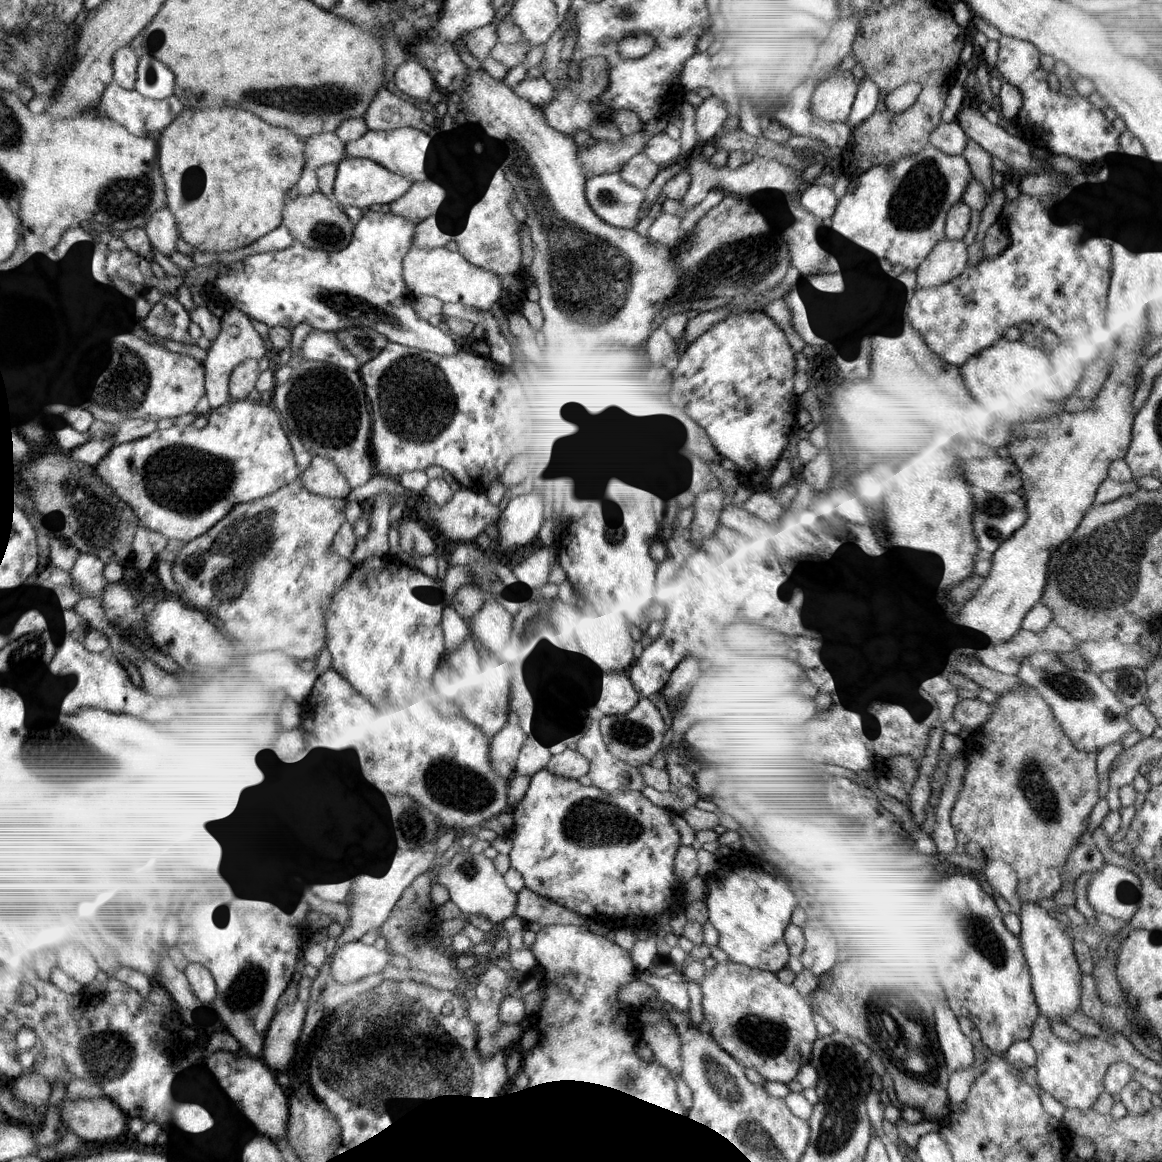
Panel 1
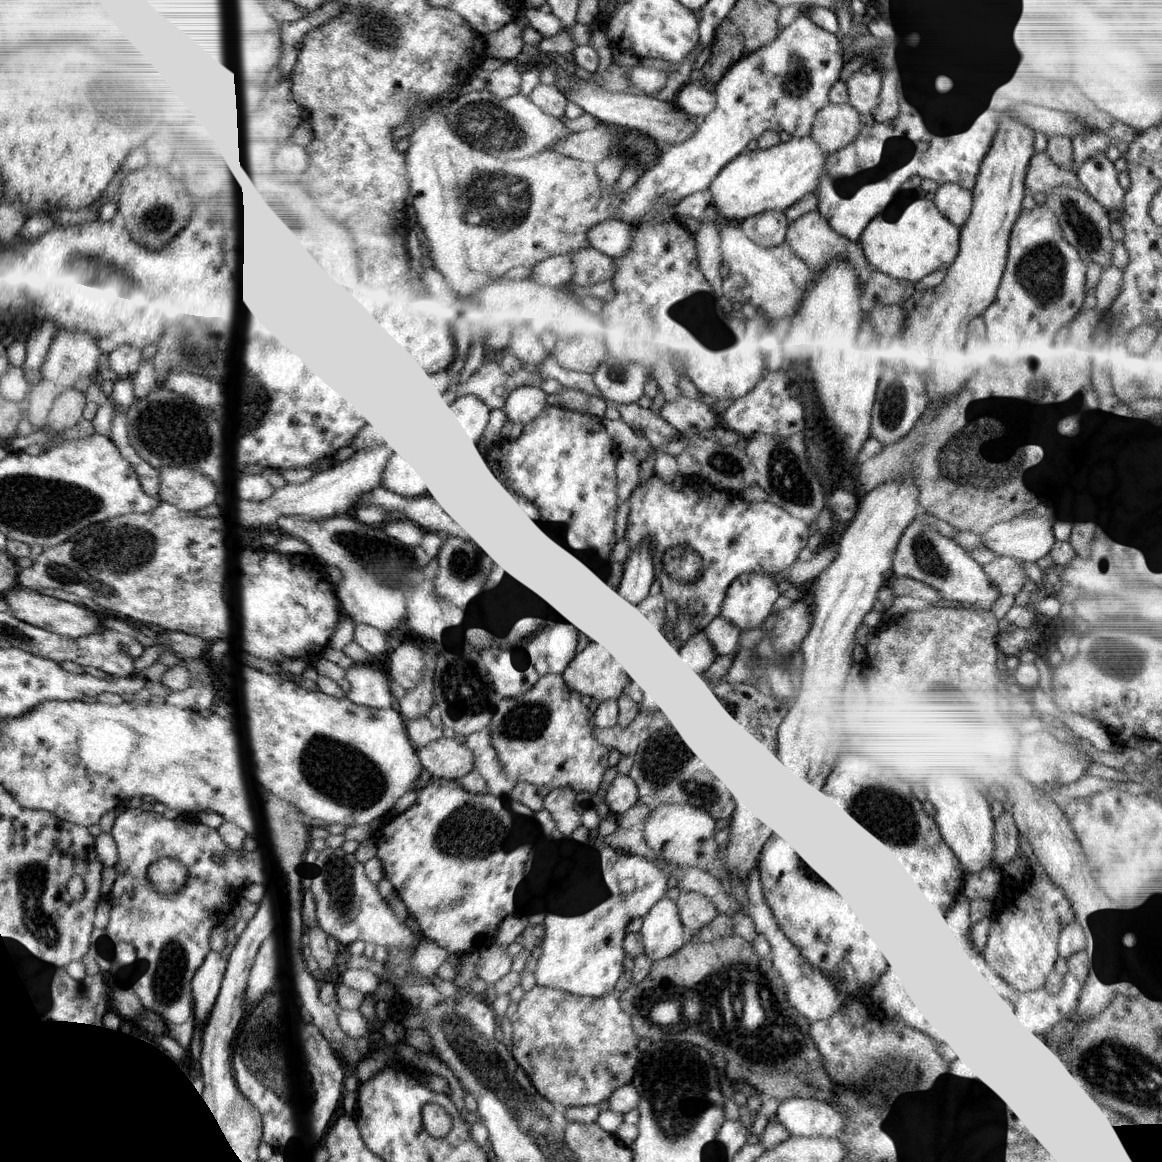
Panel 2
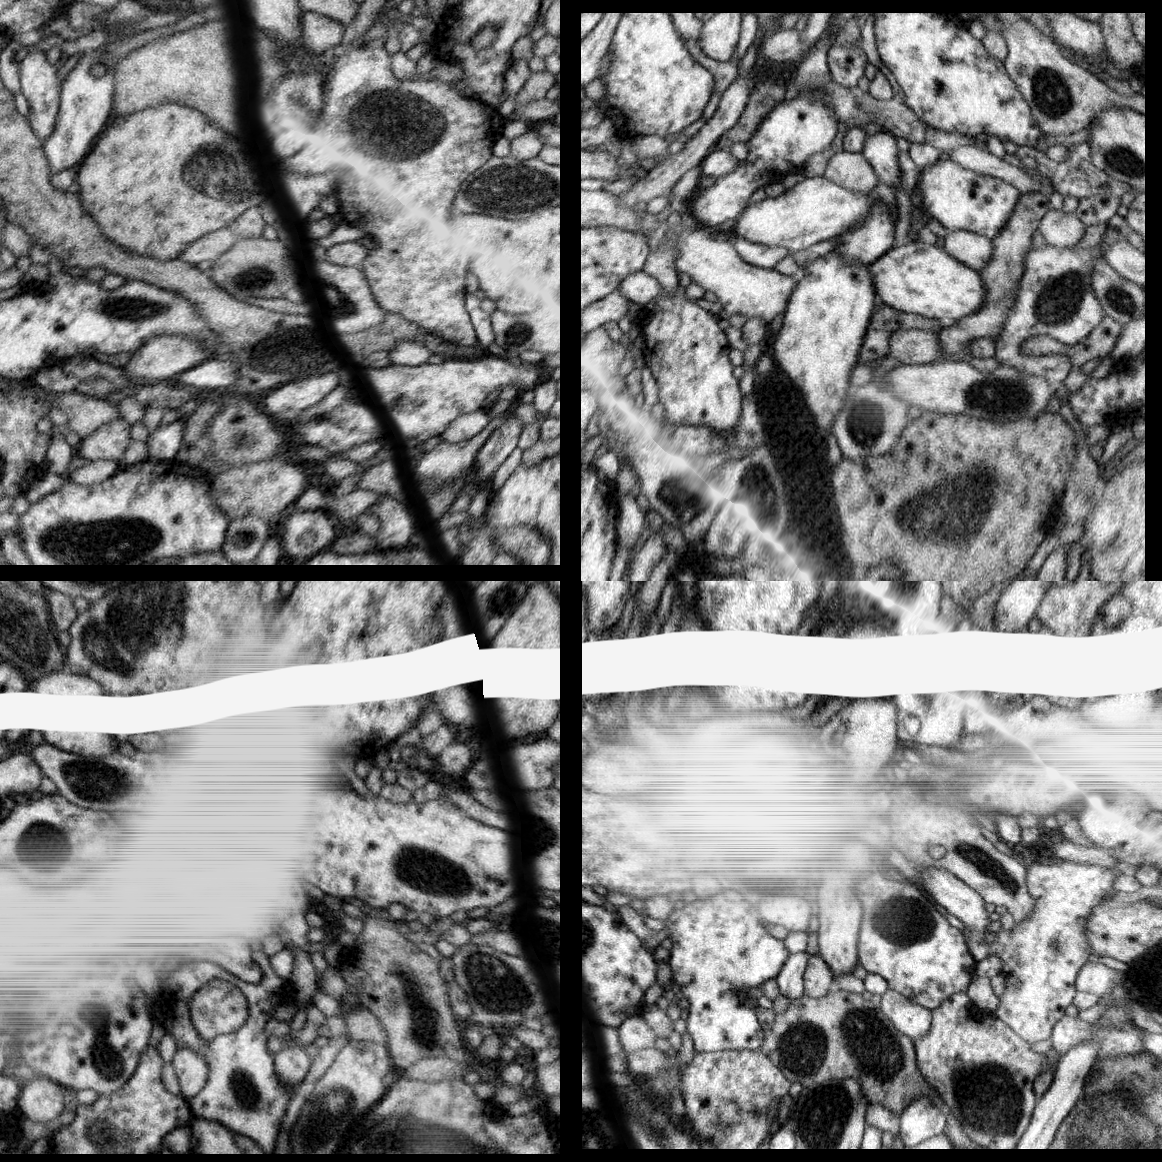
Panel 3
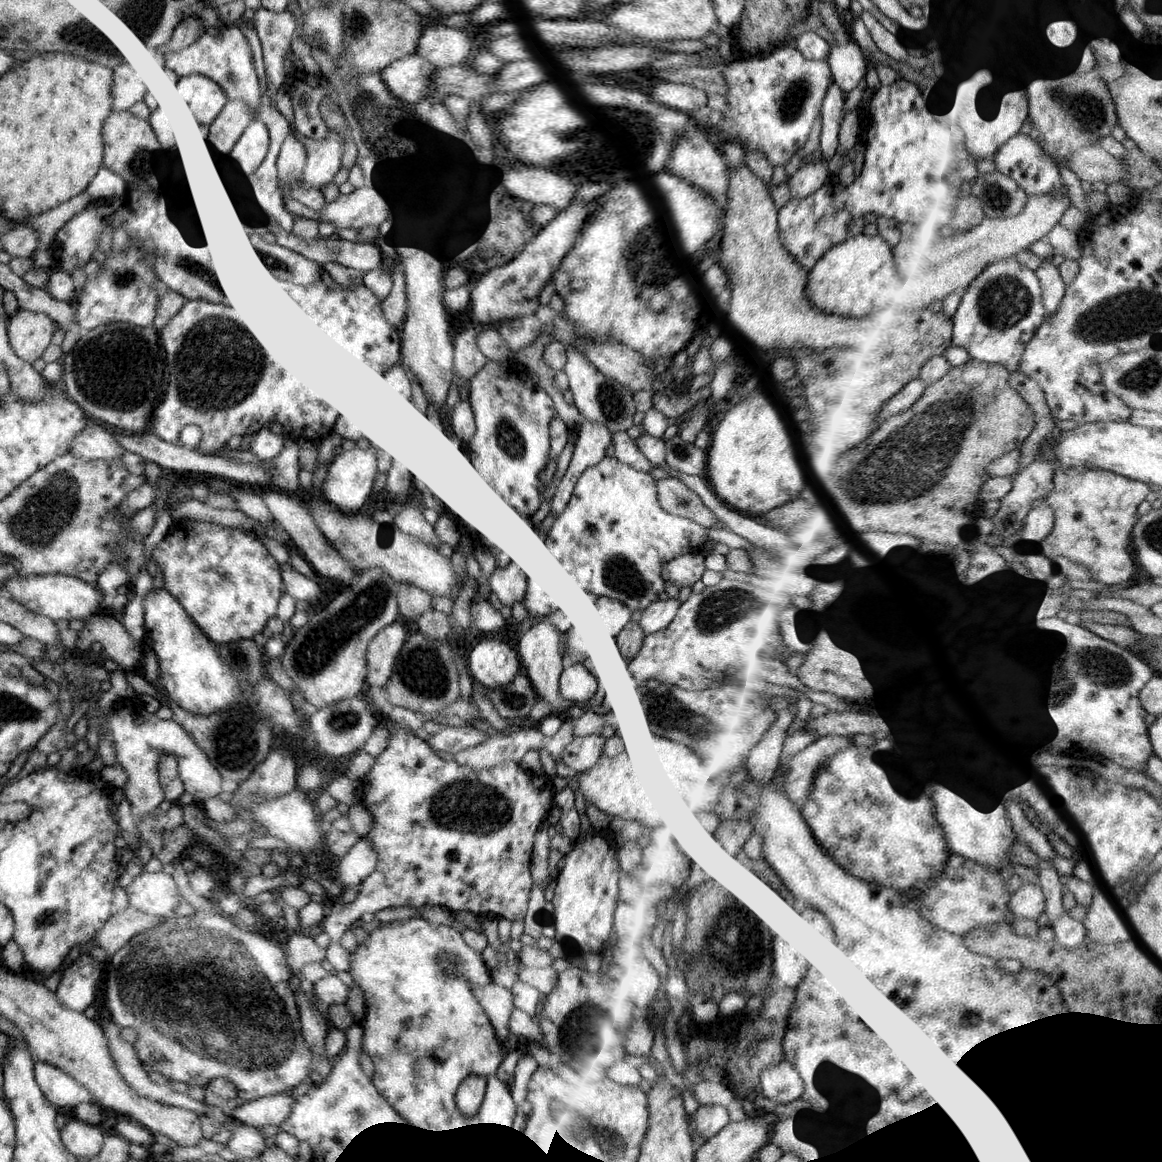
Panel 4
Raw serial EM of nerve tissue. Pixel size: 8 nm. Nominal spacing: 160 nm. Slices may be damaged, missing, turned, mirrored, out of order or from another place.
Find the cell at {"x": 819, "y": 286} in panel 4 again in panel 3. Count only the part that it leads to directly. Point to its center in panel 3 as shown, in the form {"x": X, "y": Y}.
{"x": 919, "y": 278}

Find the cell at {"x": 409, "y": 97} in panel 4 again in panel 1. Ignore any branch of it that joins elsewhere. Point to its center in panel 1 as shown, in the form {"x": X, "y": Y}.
{"x": 622, "y": 205}

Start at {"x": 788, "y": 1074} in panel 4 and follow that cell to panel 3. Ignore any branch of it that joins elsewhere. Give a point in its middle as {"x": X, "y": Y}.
{"x": 921, "y": 1121}

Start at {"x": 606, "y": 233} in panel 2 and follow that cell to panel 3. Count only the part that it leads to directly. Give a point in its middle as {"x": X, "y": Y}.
{"x": 642, "y": 289}

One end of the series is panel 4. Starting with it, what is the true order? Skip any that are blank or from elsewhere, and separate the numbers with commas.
4, 1, 2, 3

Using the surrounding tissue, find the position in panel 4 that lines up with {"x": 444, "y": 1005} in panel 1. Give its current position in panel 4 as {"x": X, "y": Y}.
{"x": 271, "y": 962}

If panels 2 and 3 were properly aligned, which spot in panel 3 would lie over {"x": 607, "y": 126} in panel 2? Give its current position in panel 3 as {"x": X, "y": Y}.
{"x": 617, "y": 190}

